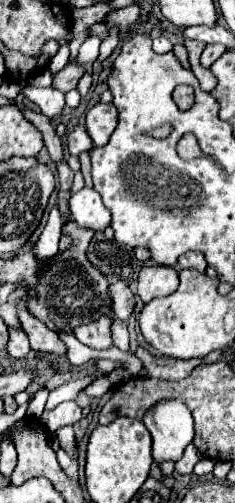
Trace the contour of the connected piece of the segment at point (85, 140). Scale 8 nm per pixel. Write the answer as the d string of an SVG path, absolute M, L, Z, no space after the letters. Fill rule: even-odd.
M77 124L75 130L69 134L69 138L67 138L67 148L69 148L71 156L79 156L81 152L87 152L87 150L93 148L93 140L91 140L91 136L87 134L87 130L85 130L83 124Z

